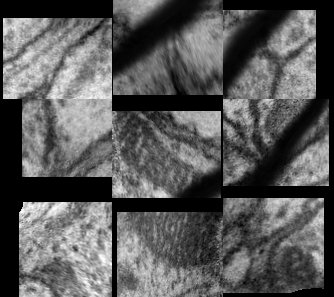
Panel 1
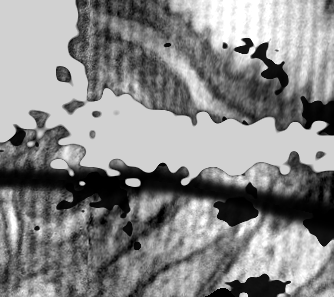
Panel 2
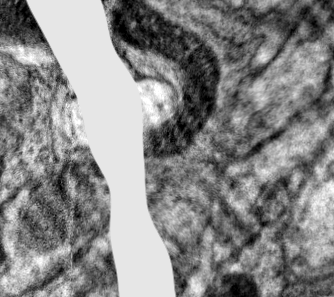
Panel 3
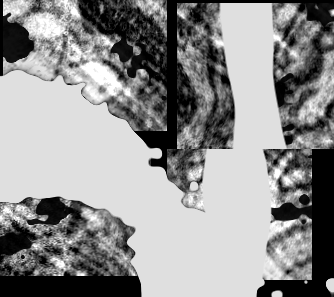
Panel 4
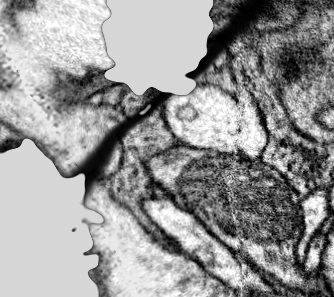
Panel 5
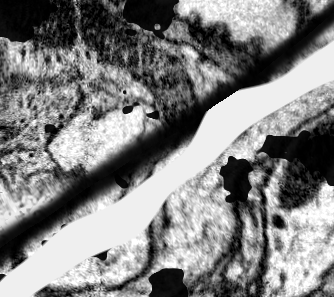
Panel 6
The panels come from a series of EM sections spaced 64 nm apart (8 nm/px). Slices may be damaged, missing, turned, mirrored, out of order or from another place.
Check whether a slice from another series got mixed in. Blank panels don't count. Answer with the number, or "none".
none

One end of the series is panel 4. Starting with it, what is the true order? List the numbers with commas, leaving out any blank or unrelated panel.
4, 3, 1, 6, 5, 2

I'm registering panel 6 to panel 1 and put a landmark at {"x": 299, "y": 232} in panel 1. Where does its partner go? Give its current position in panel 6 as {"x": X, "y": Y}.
{"x": 234, "y": 253}

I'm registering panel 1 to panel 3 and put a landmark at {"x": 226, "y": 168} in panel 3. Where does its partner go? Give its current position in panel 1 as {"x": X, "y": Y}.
{"x": 279, "y": 62}

